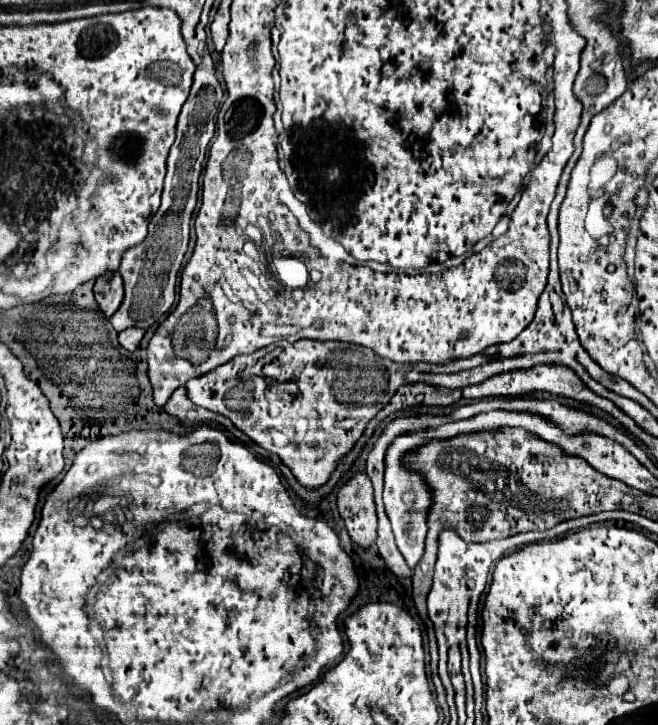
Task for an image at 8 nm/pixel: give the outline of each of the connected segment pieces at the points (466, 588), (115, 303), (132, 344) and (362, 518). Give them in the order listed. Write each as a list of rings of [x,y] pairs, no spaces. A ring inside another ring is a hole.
[[[444,530],[438,538],[438,560],[436,560],[436,572],[434,572],[434,584],[428,594],[428,616],[432,618],[438,648],[440,648],[440,676],[448,678],[446,670],[446,654],[450,646],[462,644],[460,638],[466,638],[466,614],[472,598],[480,598],[486,588],[486,578],[490,572],[490,566],[502,558],[506,552],[514,550],[514,536],[502,538],[502,540],[490,540],[482,544],[468,544],[452,530]]]
[[[104,272],[94,284],[94,294],[96,294],[96,302],[100,310],[106,316],[112,316],[112,312],[118,310],[124,296],[120,272]]]
[[[130,326],[130,328],[122,330],[120,336],[118,336],[120,346],[124,346],[124,348],[130,350],[130,352],[134,352],[134,350],[138,348],[138,344],[140,344],[144,332],[146,332],[146,330],[140,330],[140,328],[136,328],[136,326]]]
[[[356,472],[346,484],[342,484],[336,504],[350,538],[358,546],[368,548],[376,540],[376,506],[368,474]]]

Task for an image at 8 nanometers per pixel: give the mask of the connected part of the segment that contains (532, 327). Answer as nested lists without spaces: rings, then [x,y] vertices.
[[[558,268],[552,270],[550,274],[550,282],[548,288],[542,292],[540,302],[538,302],[538,310],[534,320],[512,340],[512,342],[504,342],[500,344],[500,350],[492,350],[492,356],[484,356],[484,352],[480,354],[482,360],[490,360],[496,356],[512,356],[512,354],[534,354],[540,350],[560,350],[568,344],[566,340],[566,326],[564,320],[556,322],[552,304],[550,304],[550,290],[556,290],[558,286],[558,294],[562,296],[562,288],[560,288],[560,278],[558,278]]]

